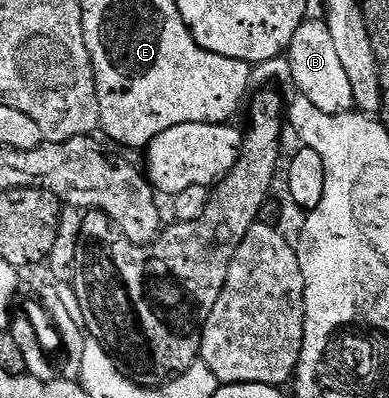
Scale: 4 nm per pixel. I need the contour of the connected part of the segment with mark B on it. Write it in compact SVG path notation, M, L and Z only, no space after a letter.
M308 17L296 29L296 37L292 37L288 52L290 61L290 79L295 83L297 94L308 97L313 107L324 109L333 115L346 115L355 110L352 81L348 81L348 73L344 65L340 65L340 57L336 44L332 41L332 33L328 33L328 25L318 17Z

